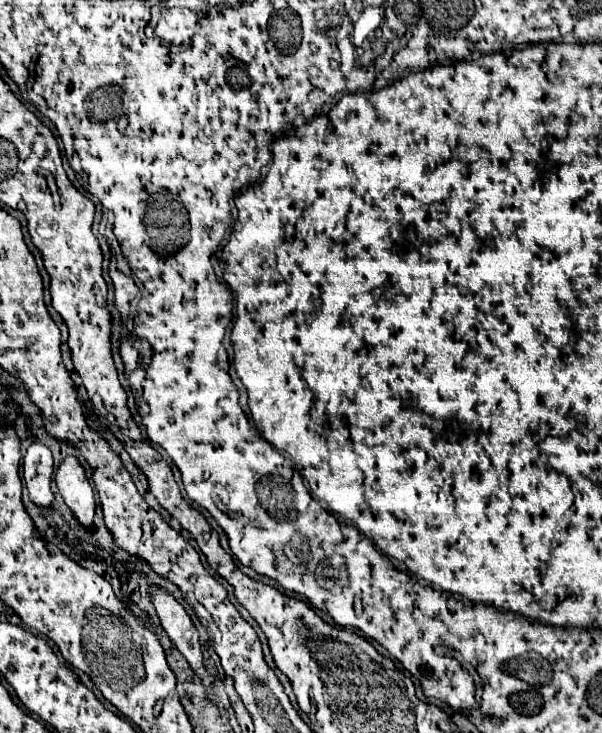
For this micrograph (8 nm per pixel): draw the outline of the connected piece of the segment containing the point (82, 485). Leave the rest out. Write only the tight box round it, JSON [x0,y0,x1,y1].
[54,456,95,518]

